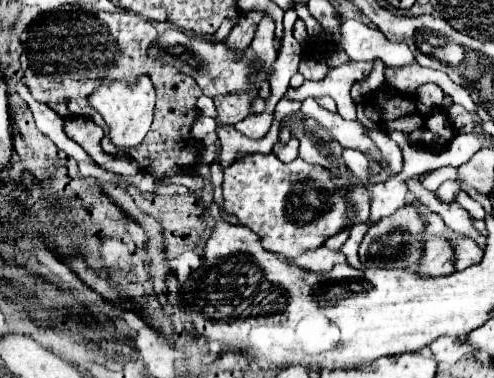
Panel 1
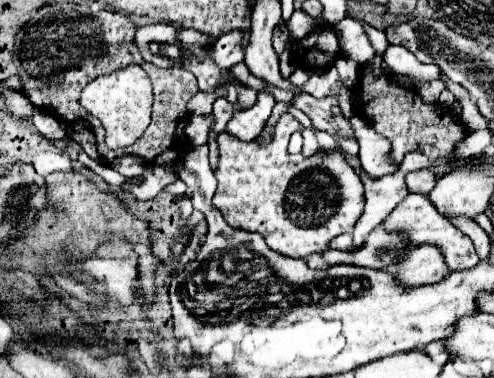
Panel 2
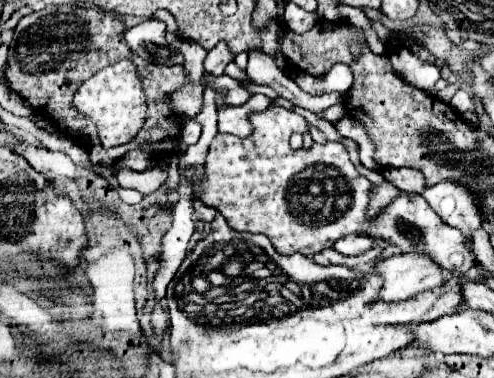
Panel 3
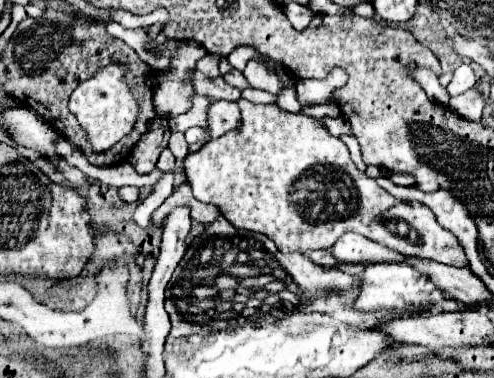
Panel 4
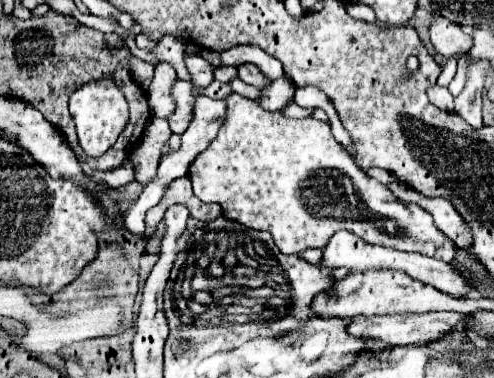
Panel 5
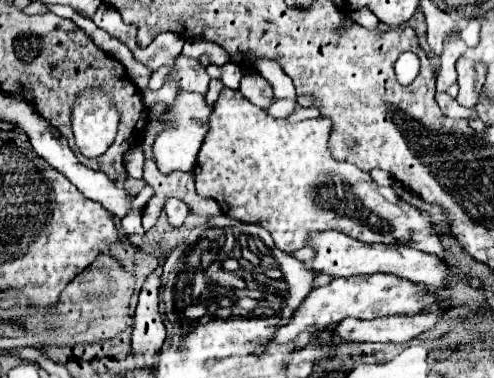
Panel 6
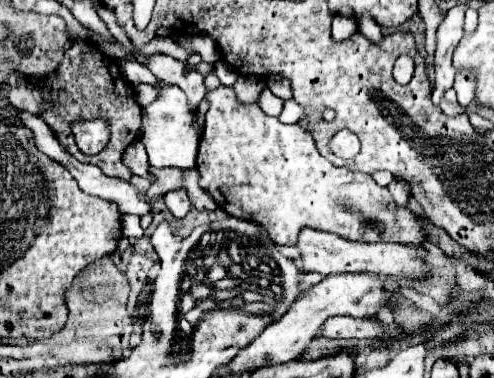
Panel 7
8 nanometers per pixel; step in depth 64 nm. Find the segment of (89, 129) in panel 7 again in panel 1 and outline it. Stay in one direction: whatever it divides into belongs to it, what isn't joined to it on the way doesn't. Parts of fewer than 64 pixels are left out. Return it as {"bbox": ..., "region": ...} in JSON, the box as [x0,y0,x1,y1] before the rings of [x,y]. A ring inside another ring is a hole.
{"bbox":[90,76,154,148],"region":[[[142,76],[138,80],[138,84],[128,86],[122,82],[108,82],[108,84],[100,84],[100,88],[96,88],[96,92],[90,96],[90,104],[92,108],[96,108],[102,118],[106,120],[108,128],[110,128],[110,140],[112,144],[120,146],[120,148],[128,148],[128,146],[136,146],[144,140],[146,132],[150,130],[152,124],[152,110],[154,110],[154,86],[152,82],[146,80],[146,76]]]}

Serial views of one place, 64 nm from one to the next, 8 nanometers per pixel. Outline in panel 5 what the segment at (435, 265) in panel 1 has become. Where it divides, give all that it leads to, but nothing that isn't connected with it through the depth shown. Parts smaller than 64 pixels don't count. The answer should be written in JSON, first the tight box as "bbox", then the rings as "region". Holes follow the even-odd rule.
{"bbox":[312,270,476,318],"region":[[[364,270],[340,280],[332,294],[318,296],[312,306],[320,316],[354,318],[354,316],[384,316],[384,314],[408,314],[428,310],[450,310],[450,312],[476,312],[476,306],[464,306],[464,300],[454,300],[440,290],[410,278],[404,270]]]}

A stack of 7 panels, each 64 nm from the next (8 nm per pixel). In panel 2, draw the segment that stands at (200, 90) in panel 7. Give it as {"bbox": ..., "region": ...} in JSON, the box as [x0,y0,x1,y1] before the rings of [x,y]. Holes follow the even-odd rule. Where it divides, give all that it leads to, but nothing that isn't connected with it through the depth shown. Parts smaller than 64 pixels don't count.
{"bbox":[212,30,244,68],"region":[[[232,30],[224,36],[220,36],[220,40],[214,46],[214,54],[212,54],[214,62],[220,64],[220,68],[230,68],[244,60],[242,38],[244,38],[244,32],[240,32],[240,30]]]}

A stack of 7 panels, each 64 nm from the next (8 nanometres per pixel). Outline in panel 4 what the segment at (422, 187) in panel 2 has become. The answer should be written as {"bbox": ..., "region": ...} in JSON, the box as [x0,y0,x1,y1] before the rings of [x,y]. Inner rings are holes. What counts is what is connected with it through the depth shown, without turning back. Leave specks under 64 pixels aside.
{"bbox":[386,172,416,186],"region":[[[386,172],[386,176],[398,184],[398,186],[416,186],[416,180],[412,174],[406,174],[406,172]]]}

